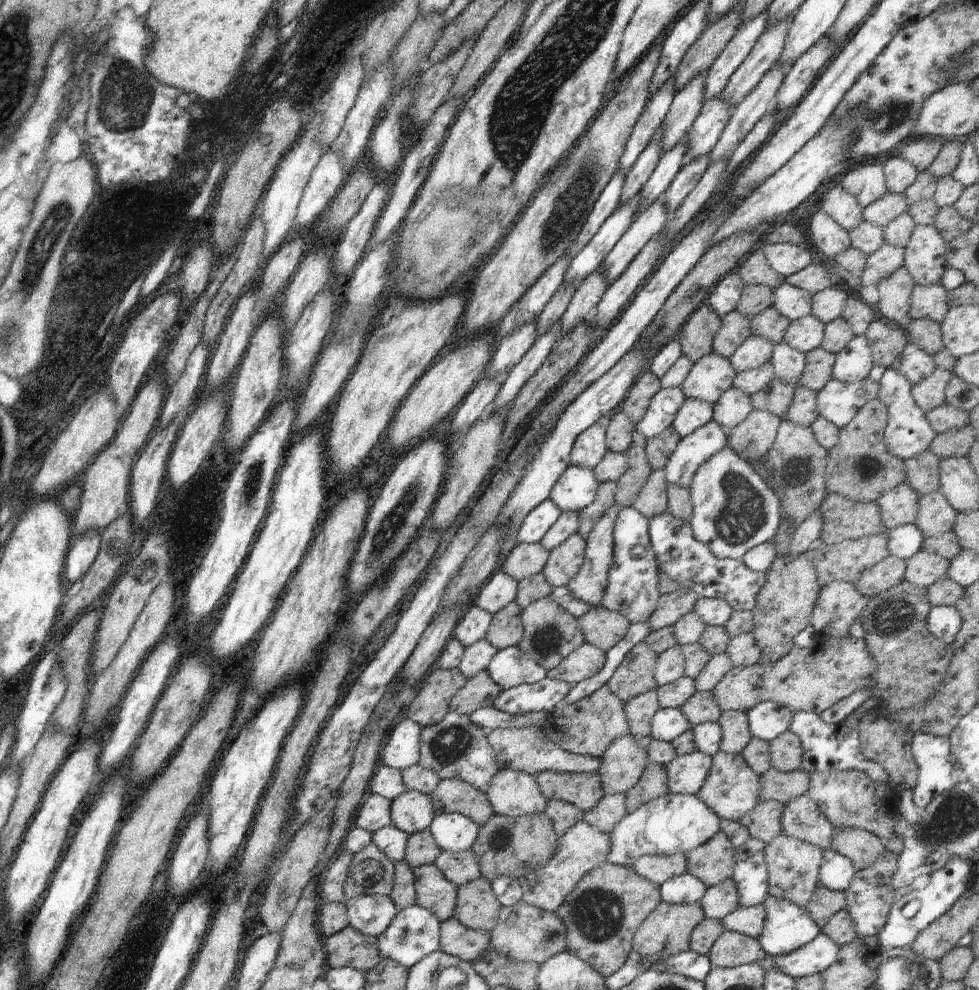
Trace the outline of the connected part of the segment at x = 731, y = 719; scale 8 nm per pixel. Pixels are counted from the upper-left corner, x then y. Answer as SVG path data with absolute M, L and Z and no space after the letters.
M722 711L718 723L722 732L720 751L726 754L741 754L753 737L749 730L746 713Z

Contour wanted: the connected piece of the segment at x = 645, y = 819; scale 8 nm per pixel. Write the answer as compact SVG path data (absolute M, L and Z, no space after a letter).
M668 793L643 804L638 810L627 814L609 833L610 852L606 863L631 868L632 864L644 855L685 854L708 842L720 830L720 818L716 816L697 795L677 795Z

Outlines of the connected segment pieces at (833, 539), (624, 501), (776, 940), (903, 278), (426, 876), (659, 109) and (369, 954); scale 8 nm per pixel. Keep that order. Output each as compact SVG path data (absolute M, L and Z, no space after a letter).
M828 493L820 508L823 519L820 540L826 545L838 544L845 539L860 539L888 532L881 518L880 506L876 501L860 503L845 498L841 493Z
M635 430L629 450L624 453L629 459L626 473L617 481L615 502L620 507L632 507L653 469L647 460L647 440Z
M768 892L762 906L766 910L766 918L762 934L757 939L762 950L771 957L795 952L821 933L808 910L794 902L776 898Z
M903 266L878 285L880 300L874 306L878 315L897 326L904 326L911 318L911 295L916 283Z
M435 865L413 869L417 906L428 910L442 924L453 918L457 887L446 880Z
M674 77L668 78L658 92L649 98L642 114L638 117L638 122L634 125L632 135L627 141L624 153L619 159L619 172L626 177L628 172L638 160L640 154L648 147L652 136L658 131L664 117L668 114L672 104L676 88L674 88Z
M350 926L326 938L323 951L332 969L351 967L364 974L382 960L377 938L365 936Z

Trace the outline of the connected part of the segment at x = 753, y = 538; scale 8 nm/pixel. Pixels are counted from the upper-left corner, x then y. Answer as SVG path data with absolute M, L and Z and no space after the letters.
M728 446L698 468L689 494L693 503L693 516L690 520L693 536L702 544L706 544L717 558L742 560L746 552L772 540L779 530L783 516L779 497L756 472L753 465L740 459Z

